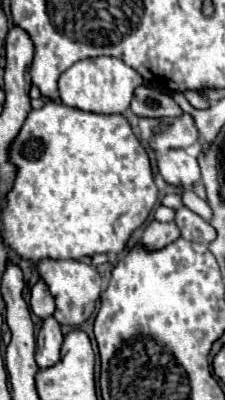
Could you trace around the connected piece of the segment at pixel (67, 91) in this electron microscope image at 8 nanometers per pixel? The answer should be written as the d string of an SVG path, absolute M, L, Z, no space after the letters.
M94 57L84 59L68 67L58 81L60 87L60 99L68 107L76 107L90 113L104 113L104 115L124 115L130 109L130 101L134 95L134 89L142 85L144 79L128 67L124 61L116 57Z

